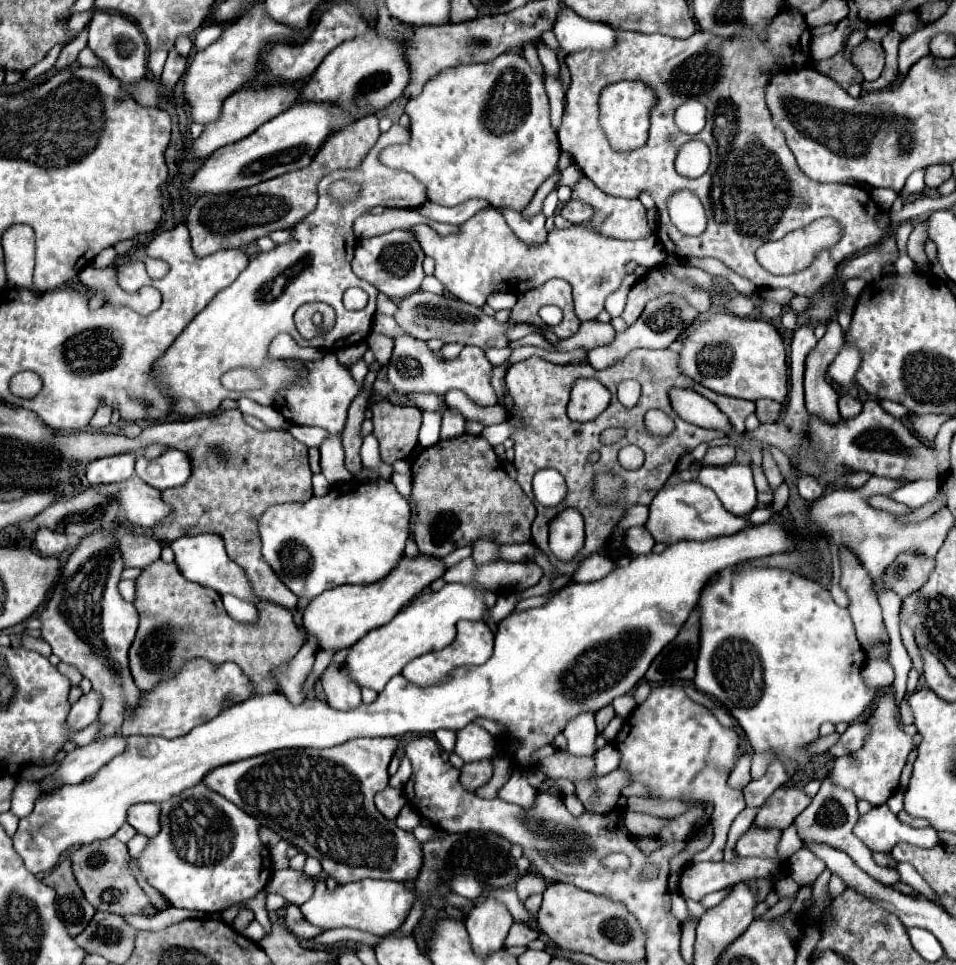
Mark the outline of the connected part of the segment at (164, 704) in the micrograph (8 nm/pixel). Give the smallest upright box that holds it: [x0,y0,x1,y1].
[123,658,253,738]

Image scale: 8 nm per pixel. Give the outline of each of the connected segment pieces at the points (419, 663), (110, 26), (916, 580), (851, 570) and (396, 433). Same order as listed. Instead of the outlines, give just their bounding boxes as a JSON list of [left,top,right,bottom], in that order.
[[403,620,493,686],[89,10,147,96],[883,554,935,598],[839,548,887,650],[373,400,421,464]]

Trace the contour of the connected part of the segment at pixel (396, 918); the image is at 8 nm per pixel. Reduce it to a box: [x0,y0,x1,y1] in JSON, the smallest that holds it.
[301,878,413,936]

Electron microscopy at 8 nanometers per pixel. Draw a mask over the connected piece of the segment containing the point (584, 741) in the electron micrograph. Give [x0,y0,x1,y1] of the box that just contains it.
[563,712,597,756]

